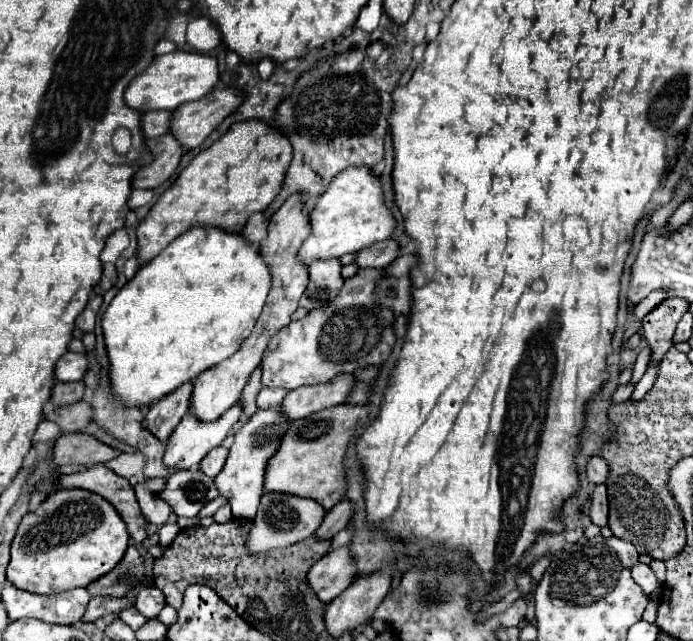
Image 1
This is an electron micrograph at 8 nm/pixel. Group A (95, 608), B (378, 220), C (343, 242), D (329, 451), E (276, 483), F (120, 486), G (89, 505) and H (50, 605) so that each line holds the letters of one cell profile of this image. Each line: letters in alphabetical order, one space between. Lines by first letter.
A
B C
D E
F
G
H

